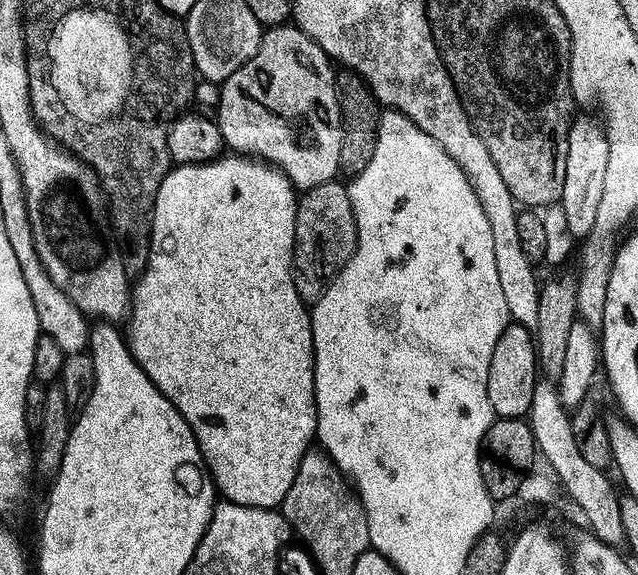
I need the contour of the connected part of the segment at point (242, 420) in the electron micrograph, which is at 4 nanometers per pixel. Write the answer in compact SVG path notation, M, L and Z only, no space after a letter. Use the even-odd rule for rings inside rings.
M222 154L213 160L209 160L206 164L180 164L171 167L170 171L166 173L160 190L156 194L156 202L154 203L149 231L150 257L146 263L146 269L142 271L141 276L137 277L136 283L133 285L128 309L128 323L125 325L127 328L124 328L124 339L130 345L130 352L134 355L134 360L142 367L144 374L148 374L150 381L158 387L160 394L164 394L164 398L168 398L168 402L172 402L172 406L176 406L176 410L180 410L184 422L188 422L188 426L192 430L192 434L198 443L198 448L202 452L202 460L206 463L206 470L210 473L210 479L213 480L215 489L221 495L223 492L226 495L223 497L229 503L239 504L240 506L277 509L281 505L283 498L288 494L288 489L292 487L292 478L296 478L296 470L300 466L304 454L311 451L318 430L318 415L316 414L316 402L314 401L314 347L312 346L310 308L302 301L300 294L296 294L294 274L292 271L294 267L294 235L296 234L297 205L298 196L296 195L296 189L291 184L290 179L281 170L269 162L263 162L261 159L251 158L245 154Z

